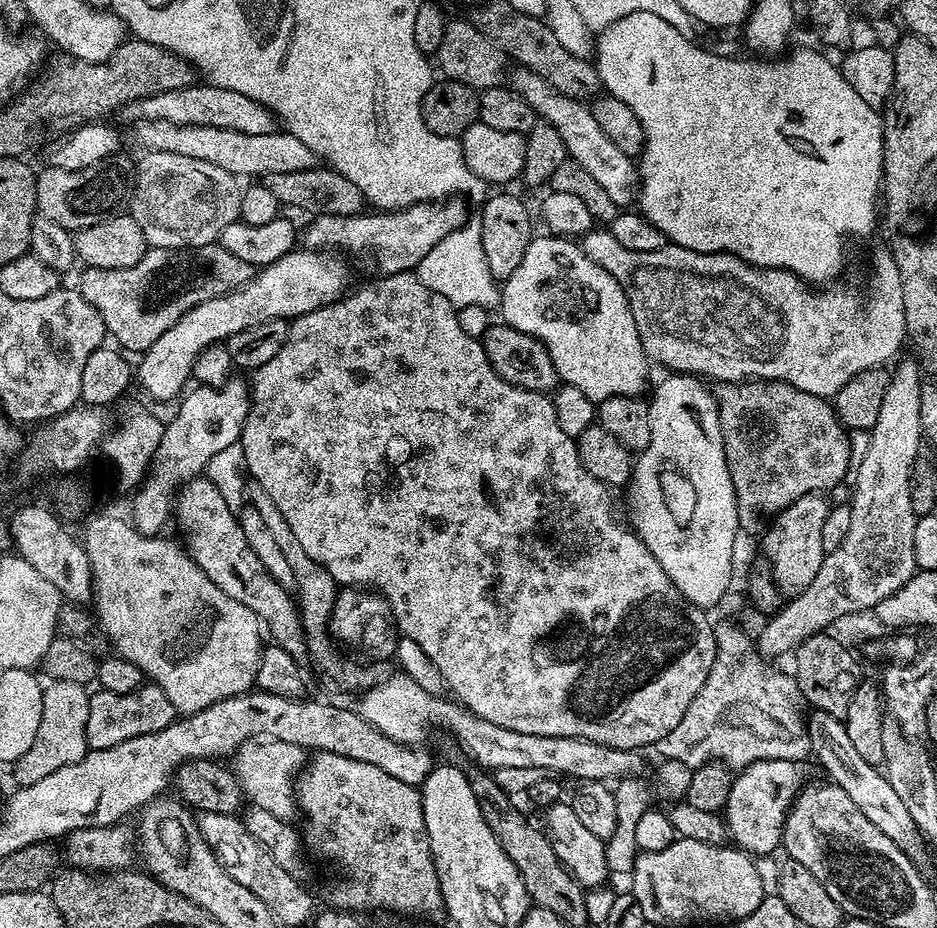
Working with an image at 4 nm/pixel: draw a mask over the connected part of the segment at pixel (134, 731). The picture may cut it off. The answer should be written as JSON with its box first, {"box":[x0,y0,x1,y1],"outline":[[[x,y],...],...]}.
{"box":[86,682,178,750],"outline":[[[145,682],[128,694],[110,692],[108,704],[104,704],[106,692],[96,690],[88,697],[88,713],[86,714],[86,742],[89,749],[106,750],[110,746],[118,746],[118,742],[126,742],[130,738],[138,738],[142,734],[154,734],[158,730],[166,730],[178,719],[174,702],[162,694],[156,684]]]}

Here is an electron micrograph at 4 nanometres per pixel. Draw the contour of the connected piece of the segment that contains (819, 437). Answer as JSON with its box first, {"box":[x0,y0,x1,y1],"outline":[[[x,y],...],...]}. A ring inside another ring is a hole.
{"box":[714,382,851,521],"outline":[[[720,382],[715,385],[714,395],[716,398],[716,409],[720,415],[720,429],[722,430],[722,442],[724,443],[724,453],[726,454],[726,466],[730,470],[730,478],[734,482],[734,490],[736,491],[736,505],[738,506],[738,514],[741,521],[756,519],[760,514],[768,515],[768,518],[775,517],[786,506],[790,506],[794,502],[798,502],[796,497],[798,488],[810,489],[810,462],[812,460],[820,460],[824,454],[832,454],[834,450],[844,450],[846,446],[851,446],[849,433],[846,431],[839,418],[836,417],[836,409],[825,397],[815,396],[814,394],[806,394],[806,390],[798,390],[793,384],[783,382]]]}

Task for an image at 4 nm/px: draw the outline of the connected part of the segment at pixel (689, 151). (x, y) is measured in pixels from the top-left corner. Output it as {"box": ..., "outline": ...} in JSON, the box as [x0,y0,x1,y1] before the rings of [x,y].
{"box":[594,12,884,286],"outline":[[[634,12],[618,18],[618,22],[614,22],[609,28],[603,29],[594,40],[594,63],[600,75],[603,91],[609,96],[626,102],[626,106],[630,106],[630,110],[634,110],[634,114],[638,114],[638,122],[642,122],[644,150],[638,157],[638,211],[647,220],[654,222],[654,226],[658,226],[658,230],[662,230],[665,241],[682,246],[686,250],[694,250],[695,252],[723,252],[729,257],[736,260],[745,260],[747,264],[753,264],[765,270],[785,268],[785,273],[798,276],[801,280],[812,286],[827,285],[830,282],[827,280],[834,279],[844,268],[844,239],[851,232],[870,231],[876,222],[876,204],[878,208],[878,201],[881,199],[882,185],[884,183],[884,122],[881,113],[864,101],[863,95],[858,91],[855,83],[841,69],[840,73],[822,53],[815,52],[812,48],[796,48],[789,56],[781,55],[779,58],[739,60],[736,56],[719,56],[716,52],[707,52],[706,49],[699,48],[698,45],[692,43],[696,42],[693,42],[687,36],[678,34],[678,30],[674,30],[674,26],[670,26],[670,22],[666,22],[666,18],[658,18],[658,14],[650,14],[649,12]]]}

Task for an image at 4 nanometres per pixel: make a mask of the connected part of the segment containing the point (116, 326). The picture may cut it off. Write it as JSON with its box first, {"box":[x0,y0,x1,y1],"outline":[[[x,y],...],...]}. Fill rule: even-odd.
{"box":[78,243,254,354],"outline":[[[219,243],[189,249],[149,247],[144,257],[134,266],[118,270],[85,267],[83,271],[78,285],[80,295],[86,298],[86,302],[90,302],[90,306],[94,306],[94,310],[98,310],[107,335],[111,339],[113,336],[121,349],[135,354],[142,354],[151,344],[158,342],[158,338],[162,338],[162,334],[166,334],[166,330],[170,330],[170,326],[174,326],[174,322],[178,322],[178,318],[182,318],[182,314],[194,306],[242,287],[254,275],[253,265],[242,262],[242,258],[230,254],[230,250],[221,248]]]}

